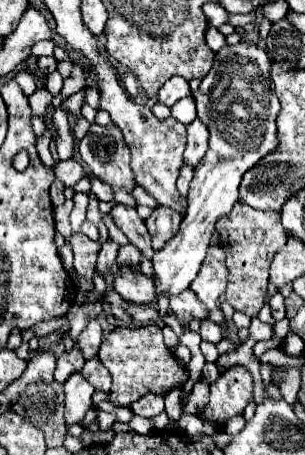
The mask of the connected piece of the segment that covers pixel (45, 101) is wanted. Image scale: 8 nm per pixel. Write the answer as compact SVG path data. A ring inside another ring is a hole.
M36 89L36 91L28 97L30 107L32 107L32 111L34 111L36 117L46 119L46 115L48 115L48 111L50 111L50 107L52 107L52 97L54 97L54 95L52 95L48 89Z

